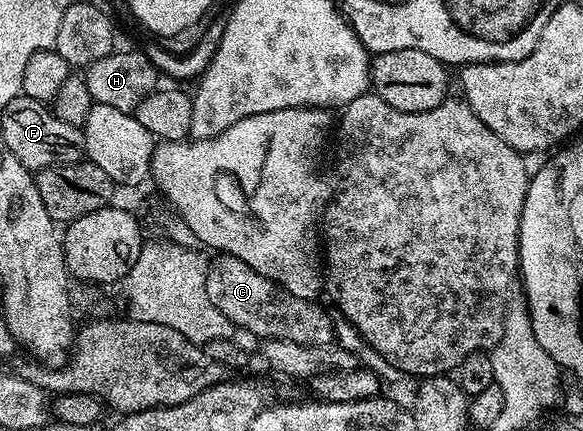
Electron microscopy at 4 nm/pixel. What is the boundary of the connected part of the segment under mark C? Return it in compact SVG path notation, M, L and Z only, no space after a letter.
M222 253L216 254L214 257L216 259L212 258L207 265L205 289L209 293L209 301L213 301L213 305L217 305L217 309L221 309L225 313L225 317L229 317L229 321L236 327L249 329L249 333L258 335L263 341L284 339L285 341L297 341L301 345L325 345L336 338L335 327L331 324L330 317L318 307L320 305L318 302L293 297L293 293L289 293L269 277L257 273L257 269L245 265L245 261L241 261L237 257Z

